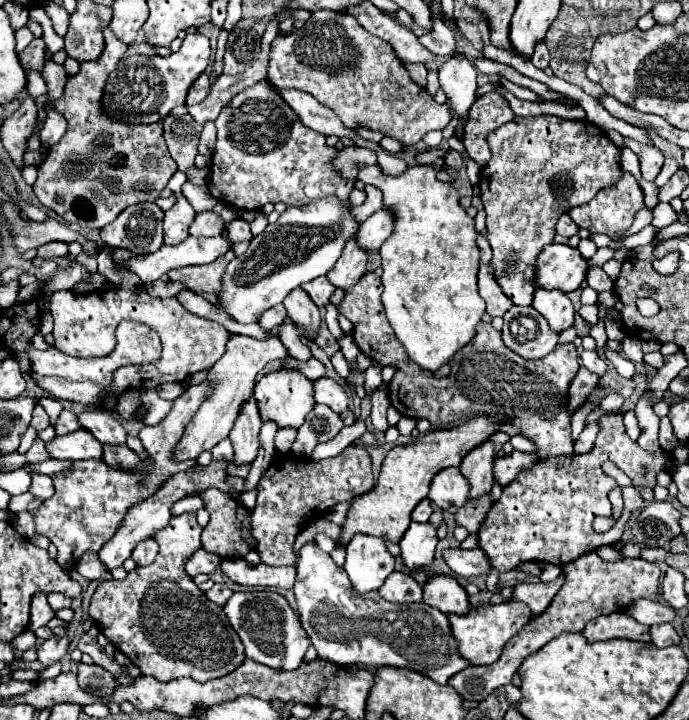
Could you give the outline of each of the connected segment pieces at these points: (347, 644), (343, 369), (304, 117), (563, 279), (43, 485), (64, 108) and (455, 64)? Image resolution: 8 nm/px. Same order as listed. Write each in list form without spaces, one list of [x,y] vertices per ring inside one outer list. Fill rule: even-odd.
[[[315,543],[301,549],[295,567],[297,583],[293,591],[299,605],[299,617],[321,659],[329,659],[337,665],[413,669],[441,685],[455,673],[471,667],[459,653],[459,641],[453,637],[445,613],[423,601],[397,605],[385,601],[377,591],[353,591],[343,567],[337,567],[331,555],[323,553]]]
[[[337,351],[333,357],[331,357],[331,363],[333,363],[333,367],[335,367],[335,371],[345,379],[347,375],[349,375],[349,365],[347,365],[347,361],[345,361],[345,357],[343,357],[343,353],[341,351]]]
[[[275,87],[275,91],[299,115],[301,123],[307,125],[309,129],[313,129],[317,133],[323,133],[323,135],[351,137],[355,141],[355,145],[371,147],[369,141],[357,137],[351,129],[345,129],[343,123],[339,121],[339,117],[333,111],[329,111],[327,107],[323,107],[315,97],[307,95],[305,91],[299,91],[299,89],[277,89],[277,87]]]
[[[551,243],[537,257],[537,287],[561,289],[565,293],[581,287],[589,269],[589,259],[585,259],[577,247]]]
[[[33,475],[33,483],[29,487],[29,493],[37,497],[51,497],[53,495],[53,481],[49,475]]]
[[[113,35],[97,61],[81,63],[79,73],[67,79],[63,97],[53,103],[53,109],[69,123],[67,133],[49,149],[33,185],[37,199],[47,209],[87,229],[103,229],[129,205],[155,203],[177,171],[177,163],[165,147],[161,123],[153,123],[153,127],[121,127],[121,123],[109,123],[101,115],[99,99],[105,79],[125,51],[127,45]]]
[[[463,53],[449,57],[439,67],[441,89],[445,91],[453,113],[463,117],[463,123],[465,123],[465,115],[469,113],[471,105],[477,99],[475,97],[475,89],[477,89],[475,77],[477,77],[477,71]]]

